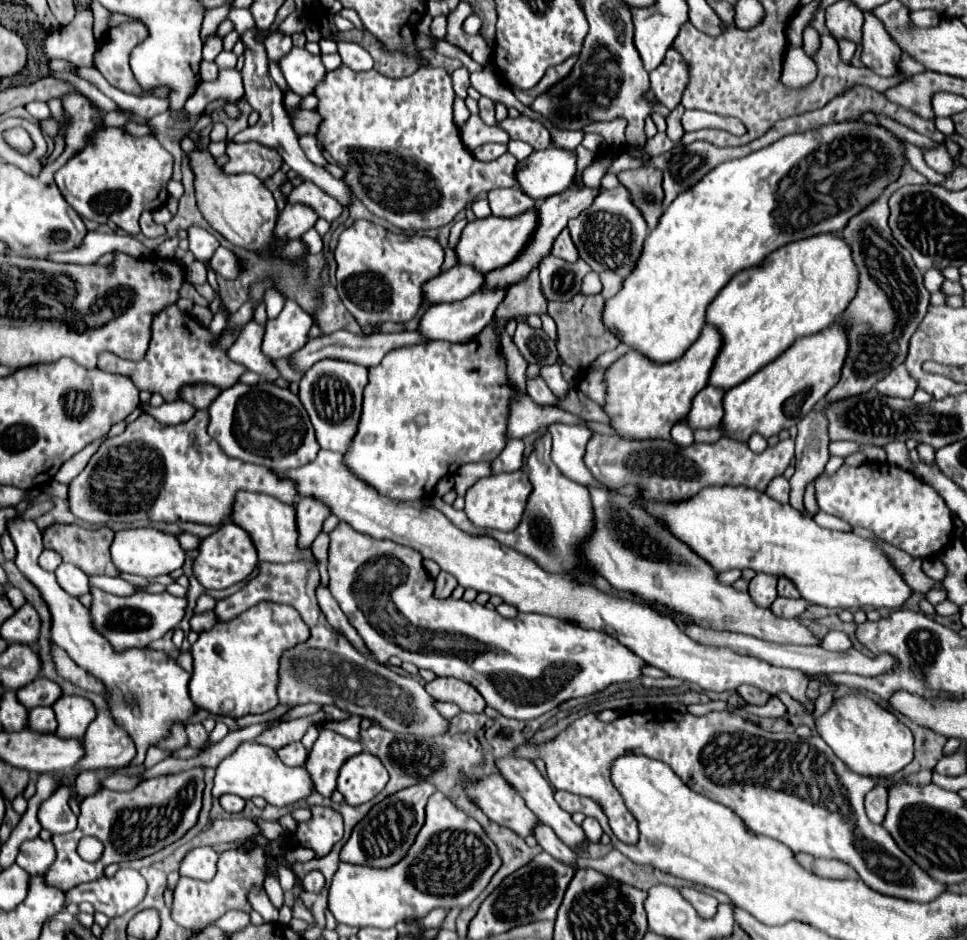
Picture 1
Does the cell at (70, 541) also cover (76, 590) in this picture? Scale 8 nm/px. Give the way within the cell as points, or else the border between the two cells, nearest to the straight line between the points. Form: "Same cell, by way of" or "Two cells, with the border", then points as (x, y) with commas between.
Two cells, with the border (62, 563), (74, 564), (78, 569), (81, 569), (83, 572), (85, 572), (86, 575), (89, 575), (90, 577)

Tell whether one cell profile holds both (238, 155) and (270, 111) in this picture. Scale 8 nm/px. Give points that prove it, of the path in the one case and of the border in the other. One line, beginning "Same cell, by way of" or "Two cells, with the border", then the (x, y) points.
Two cells, with the border (229, 144), (255, 141), (277, 150), (277, 152), (283, 157), (284, 162)

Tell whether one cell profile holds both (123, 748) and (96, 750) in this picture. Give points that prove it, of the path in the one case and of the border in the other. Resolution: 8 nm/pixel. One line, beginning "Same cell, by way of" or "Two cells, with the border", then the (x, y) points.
Same cell, by way of (109, 750)

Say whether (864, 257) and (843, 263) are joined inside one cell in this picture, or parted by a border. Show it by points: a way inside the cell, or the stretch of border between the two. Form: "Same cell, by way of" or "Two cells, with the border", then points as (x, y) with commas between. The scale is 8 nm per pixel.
Two cells, with the border (836, 233), (836, 235), (845, 239), (845, 242), (851, 247), (852, 255), (860, 274), (857, 295), (853, 298), (853, 301), (840, 319)

